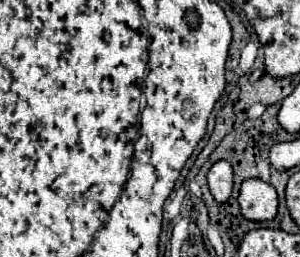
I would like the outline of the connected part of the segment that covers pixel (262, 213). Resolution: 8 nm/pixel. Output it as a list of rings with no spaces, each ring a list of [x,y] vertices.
[[[246,179],[238,195],[242,217],[248,221],[272,221],[278,211],[278,195],[270,183]]]

